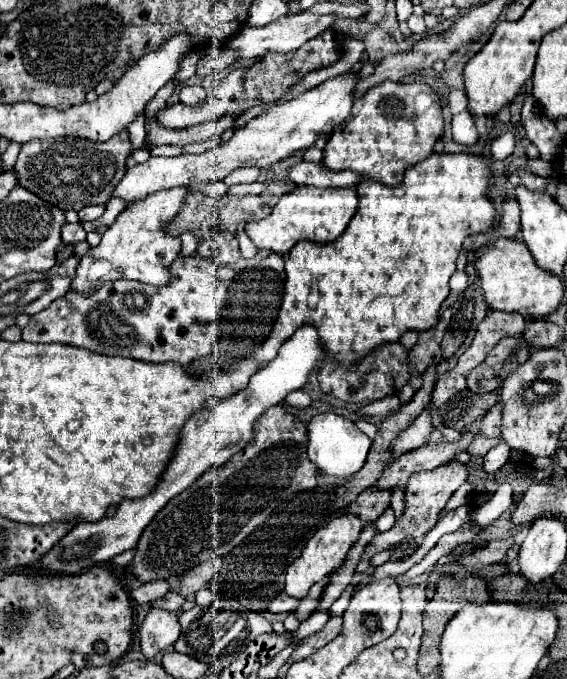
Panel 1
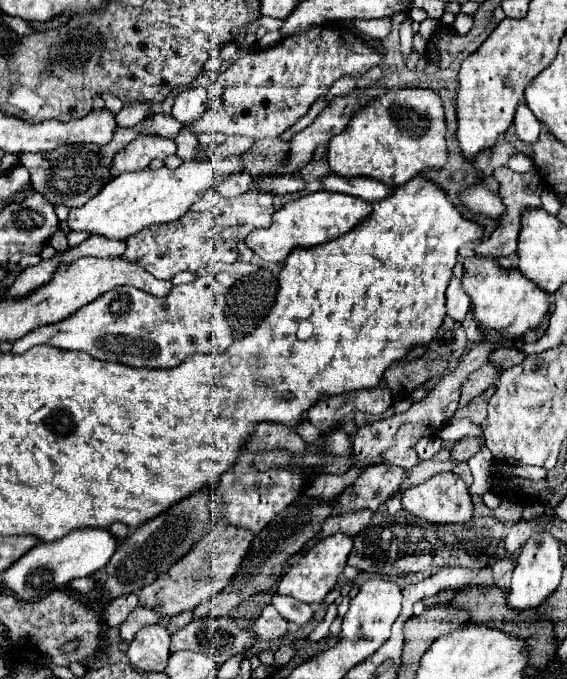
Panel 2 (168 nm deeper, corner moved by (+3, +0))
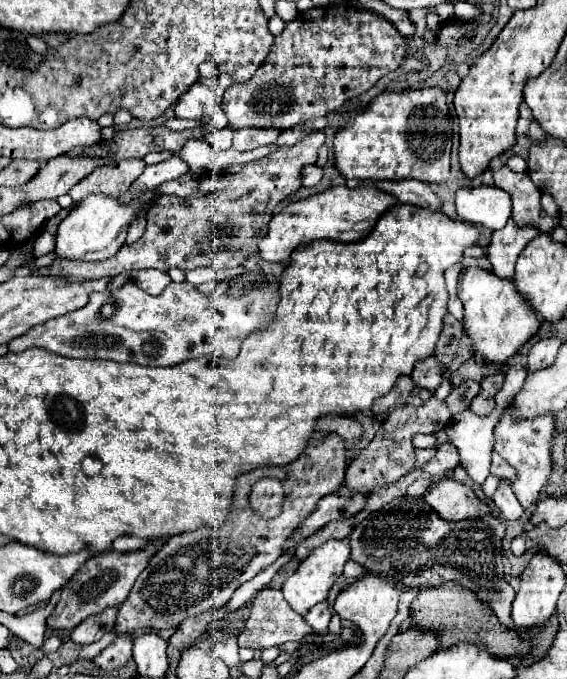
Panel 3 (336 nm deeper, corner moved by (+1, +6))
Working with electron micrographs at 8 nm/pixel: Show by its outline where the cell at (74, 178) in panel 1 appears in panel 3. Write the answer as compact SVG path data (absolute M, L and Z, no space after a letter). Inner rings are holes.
M171 118L167 120L167 128L169 130L187 130L187 128L195 128L201 120L179 120L179 118Z

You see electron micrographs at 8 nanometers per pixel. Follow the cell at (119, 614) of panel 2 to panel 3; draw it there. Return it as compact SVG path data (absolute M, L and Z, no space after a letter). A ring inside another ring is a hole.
M109 608L103 614L87 618L87 622L83 622L79 628L75 628L71 632L71 642L79 644L79 646L87 646L87 644L97 642L103 634L113 630L115 616L117 616L117 608Z

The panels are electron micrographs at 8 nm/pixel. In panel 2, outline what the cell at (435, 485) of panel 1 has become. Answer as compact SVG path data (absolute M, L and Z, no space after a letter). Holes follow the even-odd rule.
M441 472L425 480L423 484L411 486L401 492L401 510L405 510L409 516L415 516L419 520L429 520L433 524L457 524L465 522L473 514L471 496L467 492L467 484L457 476L455 472Z

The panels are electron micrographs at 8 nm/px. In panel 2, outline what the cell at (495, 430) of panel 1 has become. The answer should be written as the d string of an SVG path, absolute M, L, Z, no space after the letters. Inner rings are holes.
M463 438L451 448L451 458L457 462L467 462L481 448L481 438Z

